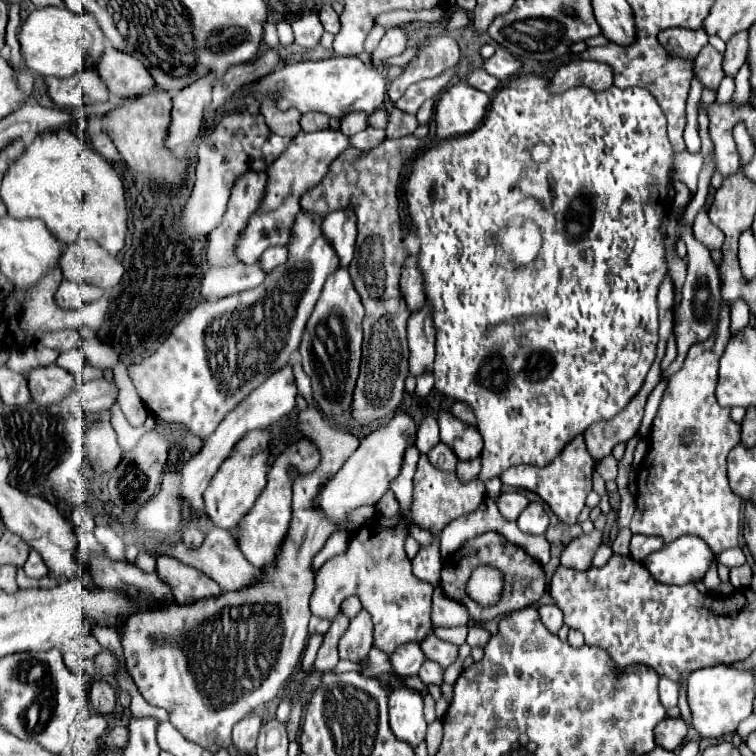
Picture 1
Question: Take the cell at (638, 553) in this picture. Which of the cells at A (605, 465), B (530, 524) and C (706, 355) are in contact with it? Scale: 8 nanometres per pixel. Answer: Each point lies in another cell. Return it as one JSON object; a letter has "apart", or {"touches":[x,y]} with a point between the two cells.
{"A":"apart","B":"apart","C":{"touches":[651,535]}}

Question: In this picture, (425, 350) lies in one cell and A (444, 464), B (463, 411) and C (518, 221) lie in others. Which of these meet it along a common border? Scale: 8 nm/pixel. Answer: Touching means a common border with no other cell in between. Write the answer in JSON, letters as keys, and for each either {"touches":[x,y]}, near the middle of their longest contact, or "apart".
{"A":"apart","B":"apart","C":{"touches":[435,332]}}

